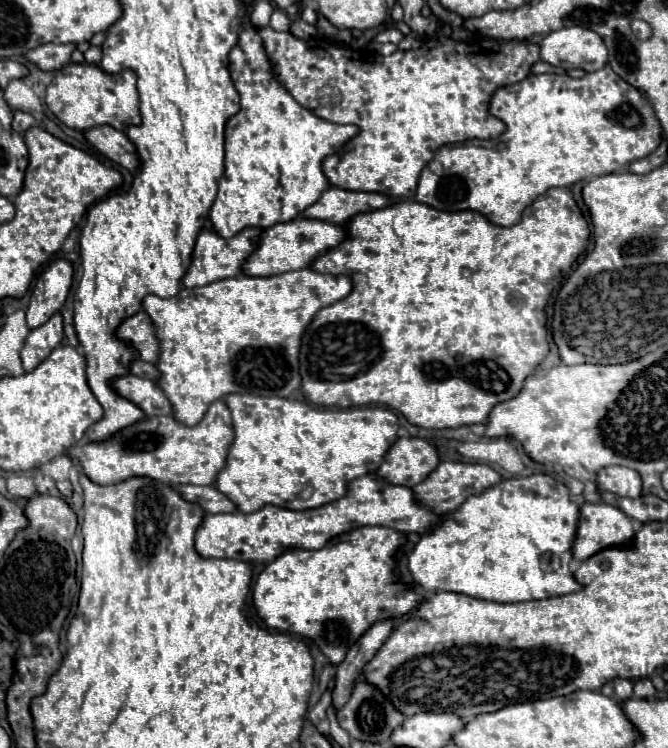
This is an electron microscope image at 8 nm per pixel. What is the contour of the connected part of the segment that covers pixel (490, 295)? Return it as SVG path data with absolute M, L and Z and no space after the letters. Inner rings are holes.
M551 188L549 192L541 194L531 206L525 208L523 220L511 228L493 226L479 212L471 212L471 210L441 212L421 202L407 202L407 200L389 204L381 210L355 214L355 224L353 224L353 218L347 222L345 240L339 246L331 248L329 252L321 254L311 264L315 272L349 276L353 282L353 290L347 298L327 308L321 308L315 314L313 322L307 326L301 342L301 354L299 354L301 390L305 392L307 400L317 406L351 408L351 406L365 406L365 404L385 404L401 412L411 424L421 428L457 428L467 424L485 424L491 408L503 400L513 398L521 390L523 380L529 374L533 374L539 362L547 356L549 344L547 344L543 308L547 304L549 294L565 280L575 260L587 248L587 242L589 242L589 226L583 214L579 212L569 188Z

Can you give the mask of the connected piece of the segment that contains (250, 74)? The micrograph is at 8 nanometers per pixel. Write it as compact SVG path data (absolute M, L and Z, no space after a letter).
M247 28L239 34L239 42L229 54L229 72L241 98L241 110L225 126L225 174L219 180L219 192L209 212L215 232L223 238L233 238L237 232L249 226L267 228L275 222L289 222L291 218L297 218L307 206L319 200L323 190L329 188L329 182L321 170L323 158L337 152L357 134L355 126L333 124L317 118L293 100L293 96L273 78L263 40L253 28Z

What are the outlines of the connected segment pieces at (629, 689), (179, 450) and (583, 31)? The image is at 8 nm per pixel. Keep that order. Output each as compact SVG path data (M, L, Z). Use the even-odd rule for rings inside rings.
M617 678L615 682L615 694L619 700L627 700L633 696L633 682L631 680L625 680L625 678Z
M217 400L209 406L203 420L191 428L179 424L173 416L143 418L123 428L121 432L115 432L107 440L75 444L65 452L65 456L69 456L71 462L81 468L81 474L85 474L91 482L101 486L119 484L135 476L147 476L169 486L207 486L215 482L217 472L225 466L227 448L231 442L231 412L223 400Z
M569 26L549 32L541 44L541 60L551 66L563 62L567 68L595 72L607 64L607 48L599 34L583 26Z

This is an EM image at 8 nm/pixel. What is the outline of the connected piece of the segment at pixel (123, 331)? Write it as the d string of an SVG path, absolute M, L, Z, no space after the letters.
M137 312L137 314L125 318L117 326L115 336L121 342L127 342L129 346L133 346L133 350L139 354L141 360L157 362L159 344L157 344L155 332L153 332L153 324L145 312Z

